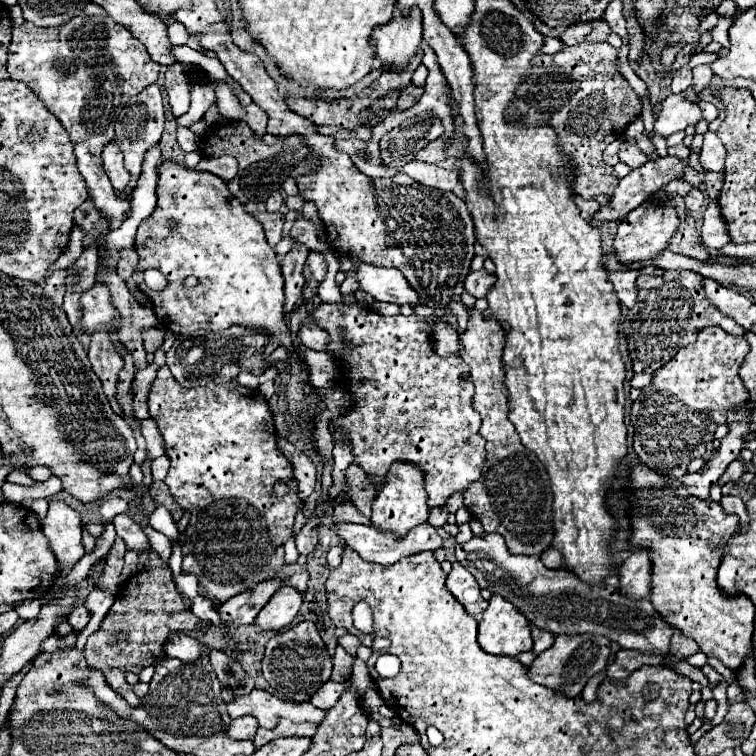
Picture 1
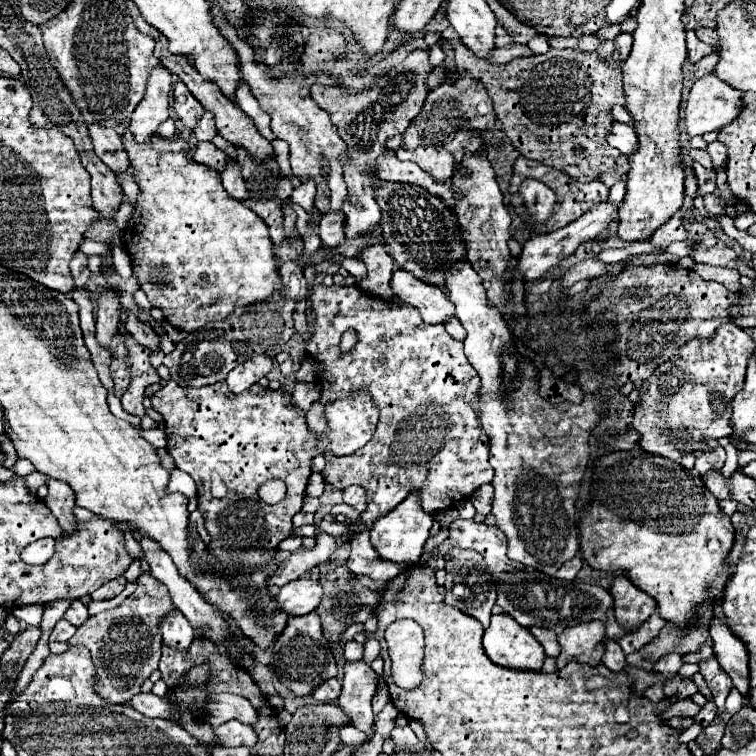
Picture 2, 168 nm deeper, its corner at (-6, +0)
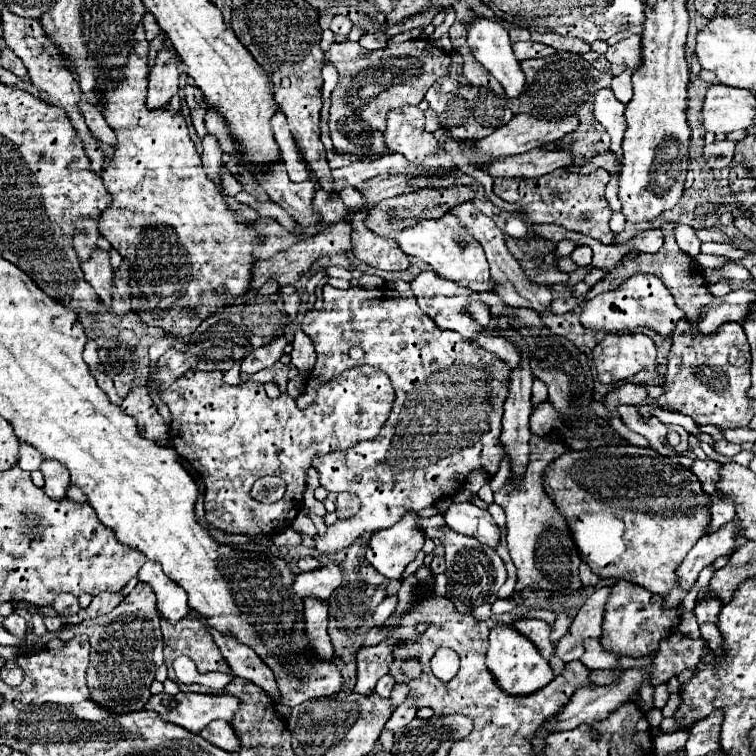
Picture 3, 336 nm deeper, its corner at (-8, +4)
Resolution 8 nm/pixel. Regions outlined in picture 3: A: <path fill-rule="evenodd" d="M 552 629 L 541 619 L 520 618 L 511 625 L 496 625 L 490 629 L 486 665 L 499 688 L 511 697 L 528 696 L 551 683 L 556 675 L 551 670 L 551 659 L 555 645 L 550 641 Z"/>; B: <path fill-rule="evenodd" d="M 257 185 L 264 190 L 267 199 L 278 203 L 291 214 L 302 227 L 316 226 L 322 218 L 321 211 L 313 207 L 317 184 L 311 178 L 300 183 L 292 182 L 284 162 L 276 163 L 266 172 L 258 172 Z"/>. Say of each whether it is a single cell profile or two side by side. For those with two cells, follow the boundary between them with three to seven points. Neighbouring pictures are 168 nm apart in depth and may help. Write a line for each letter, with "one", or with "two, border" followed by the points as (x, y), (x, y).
A: two, border (509, 625), (520, 632), (547, 660)
B: one

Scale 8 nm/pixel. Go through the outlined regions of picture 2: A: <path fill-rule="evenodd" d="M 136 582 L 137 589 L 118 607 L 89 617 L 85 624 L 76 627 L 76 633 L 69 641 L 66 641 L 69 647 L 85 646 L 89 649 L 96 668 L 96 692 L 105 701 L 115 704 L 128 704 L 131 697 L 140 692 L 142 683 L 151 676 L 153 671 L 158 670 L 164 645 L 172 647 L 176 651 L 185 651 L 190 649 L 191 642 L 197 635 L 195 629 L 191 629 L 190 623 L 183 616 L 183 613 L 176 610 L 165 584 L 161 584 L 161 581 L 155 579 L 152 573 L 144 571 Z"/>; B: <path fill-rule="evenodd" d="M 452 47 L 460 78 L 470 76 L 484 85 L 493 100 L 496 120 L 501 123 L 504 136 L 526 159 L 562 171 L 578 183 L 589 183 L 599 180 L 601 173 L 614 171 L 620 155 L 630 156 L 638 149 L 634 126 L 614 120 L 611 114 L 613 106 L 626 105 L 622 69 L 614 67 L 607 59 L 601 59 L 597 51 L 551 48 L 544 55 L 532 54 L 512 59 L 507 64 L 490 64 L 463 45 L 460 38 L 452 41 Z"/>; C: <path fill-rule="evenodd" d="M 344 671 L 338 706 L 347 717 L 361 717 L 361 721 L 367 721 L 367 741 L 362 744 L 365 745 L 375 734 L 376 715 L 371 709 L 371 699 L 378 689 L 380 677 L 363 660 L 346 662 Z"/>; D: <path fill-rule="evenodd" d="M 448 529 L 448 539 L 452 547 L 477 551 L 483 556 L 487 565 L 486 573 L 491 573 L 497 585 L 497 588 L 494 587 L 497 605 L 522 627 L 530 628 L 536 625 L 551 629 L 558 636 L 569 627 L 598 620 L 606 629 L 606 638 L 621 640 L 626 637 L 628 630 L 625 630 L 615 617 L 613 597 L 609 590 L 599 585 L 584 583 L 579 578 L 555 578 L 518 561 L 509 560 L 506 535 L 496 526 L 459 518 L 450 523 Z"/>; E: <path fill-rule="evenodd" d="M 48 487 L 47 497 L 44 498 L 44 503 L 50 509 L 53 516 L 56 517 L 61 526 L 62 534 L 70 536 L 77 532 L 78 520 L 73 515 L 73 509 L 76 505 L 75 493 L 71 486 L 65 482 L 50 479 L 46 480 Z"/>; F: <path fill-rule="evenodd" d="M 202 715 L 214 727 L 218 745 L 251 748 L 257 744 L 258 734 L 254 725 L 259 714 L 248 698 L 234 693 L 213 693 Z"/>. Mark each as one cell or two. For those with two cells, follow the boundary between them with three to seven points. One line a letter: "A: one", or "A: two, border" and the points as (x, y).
A: two, border (175, 610), (168, 611), (160, 623), (159, 631), (161, 641), (164, 644)
B: two, border (613, 119), (609, 131), (605, 135), (605, 140), (621, 154)
C: one
D: one
E: one
F: two, border (253, 726), (241, 720), (231, 719), (214, 728)

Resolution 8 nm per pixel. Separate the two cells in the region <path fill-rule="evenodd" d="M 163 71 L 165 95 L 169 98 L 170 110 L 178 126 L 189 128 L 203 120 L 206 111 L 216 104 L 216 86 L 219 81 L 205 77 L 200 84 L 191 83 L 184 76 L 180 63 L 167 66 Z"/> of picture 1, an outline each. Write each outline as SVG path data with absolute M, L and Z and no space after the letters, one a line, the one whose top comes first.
M180 63L167 66L163 71L165 73L165 95L169 98L170 110L174 117L179 118L189 111L191 105L191 81L184 76Z
M208 77L203 78L200 84L191 83L191 105L189 111L179 118L176 118L178 126L191 127L197 121L204 119L206 111L216 104L216 86L219 81Z

